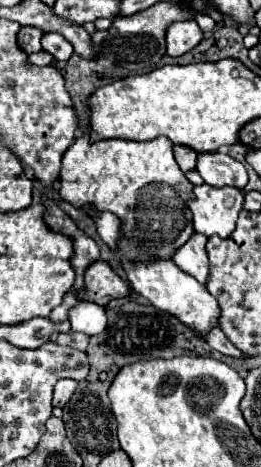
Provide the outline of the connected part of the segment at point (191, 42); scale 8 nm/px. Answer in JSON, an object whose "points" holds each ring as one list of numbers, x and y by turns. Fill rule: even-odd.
{"points":[[179,21,177,25,169,27,167,55,181,57,187,51,191,51,195,45,199,45,201,39,203,39,203,33,195,21]]}

